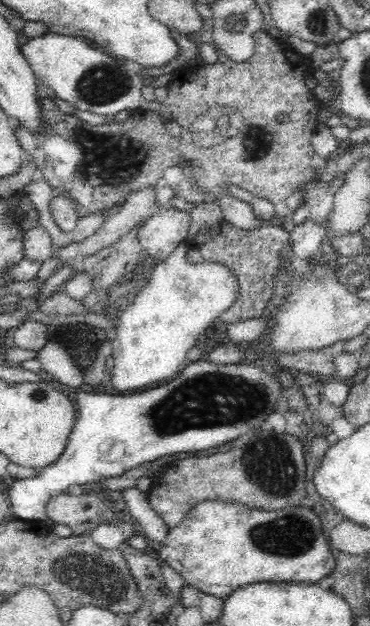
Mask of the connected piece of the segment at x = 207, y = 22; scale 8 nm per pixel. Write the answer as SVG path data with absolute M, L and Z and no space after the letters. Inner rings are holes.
M205 18L199 31L193 32L190 36L194 42L209 43L214 46L218 61L209 67L209 69L201 69L197 73L197 87L191 89L191 77L187 81L181 79L181 93L179 99L175 97L175 85L169 83L169 99L163 103L171 110L172 120L177 121L181 126L182 136L180 138L180 152L182 159L188 161L191 166L191 173L198 186L203 191L216 191L218 187L225 187L227 184L235 184L245 191L249 191L253 197L266 199L275 206L277 217L282 219L293 215L301 205L304 205L303 187L315 179L319 179L319 171L325 169L325 160L316 155L313 150L311 141L315 127L320 123L319 103L313 91L307 89L305 81L313 75L310 68L310 56L304 56L295 53L290 46L277 39L269 36L263 30L254 33L254 52L248 61L236 63L231 58L227 58L220 48L217 48L212 38L214 25L212 19ZM229 106L237 108L237 112L242 117L243 126L238 135L235 137L225 137L224 141L220 141L215 147L197 148L190 142L192 137L191 125L197 117L205 114L209 108ZM279 115L285 115L281 123Z

